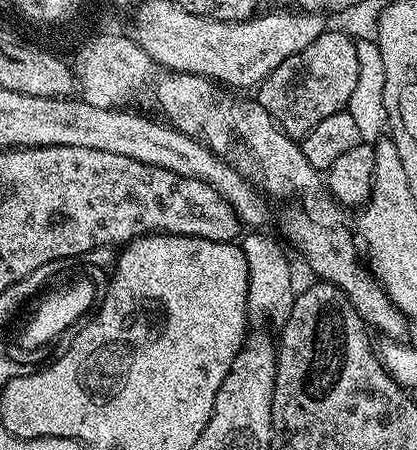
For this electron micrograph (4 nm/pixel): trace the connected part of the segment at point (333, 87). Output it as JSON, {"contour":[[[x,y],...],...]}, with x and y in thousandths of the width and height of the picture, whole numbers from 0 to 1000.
{"contour":[[[779,64],[760,91],[731,100],[722,118],[683,127],[683,136],[674,136],[674,144],[664,144],[645,171],[626,178],[616,196],[616,227],[683,298],[722,313],[743,291],[760,287],[760,276],[779,269],[779,260],[799,260],[799,251],[830,240],[854,189],[851,87],[823,69]]]}

